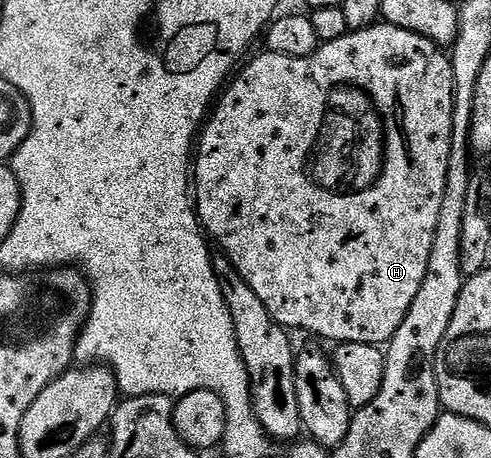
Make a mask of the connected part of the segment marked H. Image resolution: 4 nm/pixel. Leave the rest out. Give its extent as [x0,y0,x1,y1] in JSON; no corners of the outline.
[192,21,454,345]

